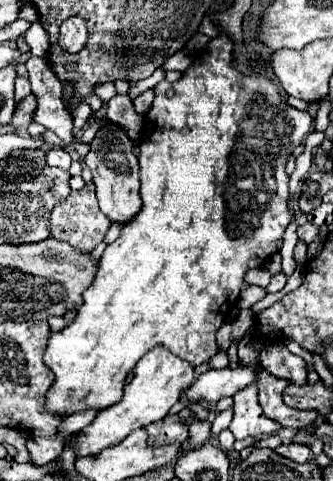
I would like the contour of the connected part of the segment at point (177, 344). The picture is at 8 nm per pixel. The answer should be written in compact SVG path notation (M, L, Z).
M220 34L220 38L214 38L208 44L204 56L200 56L200 60L196 60L196 66L190 66L178 82L162 80L154 88L154 102L152 102L150 112L146 114L146 124L150 124L150 126L140 140L140 156L138 156L140 180L142 180L140 196L144 202L142 210L130 224L126 224L126 228L122 228L118 240L114 244L106 246L104 254L96 266L94 280L92 280L90 288L84 292L84 304L78 308L74 322L68 324L66 328L62 328L60 332L52 332L48 336L44 364L54 372L54 384L46 392L46 412L50 412L50 414L70 416L70 414L84 412L90 408L100 412L104 408L118 404L122 400L122 394L124 394L126 376L132 372L136 362L156 346L166 346L166 350L170 350L174 356L178 356L194 366L200 366L206 360L210 360L218 352L216 332L228 320L230 310L236 306L246 272L250 268L260 268L268 256L280 252L282 236L292 220L292 214L288 208L288 198L290 198L288 174L284 172L284 166L286 166L286 160L292 154L292 150L298 144L302 144L304 138L314 130L314 122L306 110L296 110L296 108L288 106L286 98L280 94L280 86L274 84L272 80L266 80L266 78L262 80L262 76L258 76L254 68L252 68L252 76L240 74L232 66L232 42L226 34Z

